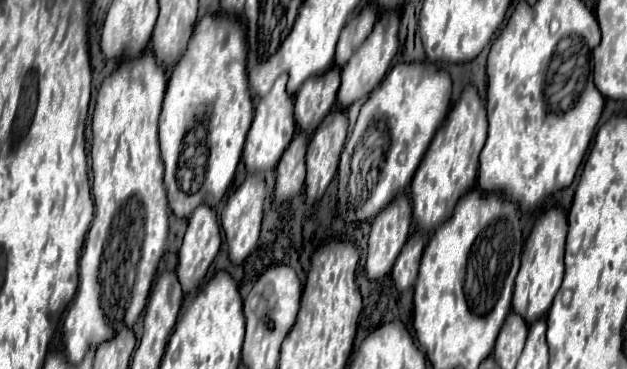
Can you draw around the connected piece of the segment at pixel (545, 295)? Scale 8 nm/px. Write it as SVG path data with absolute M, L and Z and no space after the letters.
M559 206L545 210L531 228L531 234L523 248L521 268L515 278L515 290L513 290L513 310L527 324L545 316L545 312L553 302L553 296L557 294L557 288L561 286L565 238L567 238L567 216Z

